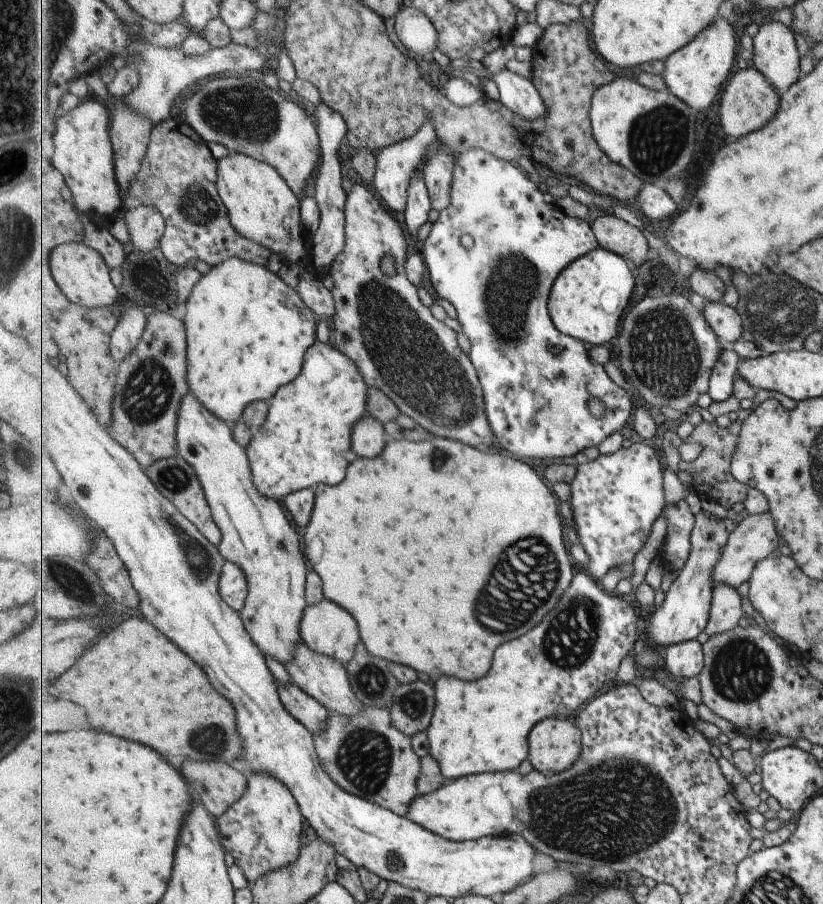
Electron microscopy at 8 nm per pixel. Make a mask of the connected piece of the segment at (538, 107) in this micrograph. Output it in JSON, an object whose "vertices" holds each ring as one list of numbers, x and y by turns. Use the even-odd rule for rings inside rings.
{"vertices":[[506,67,492,77,499,92,499,102,525,120,547,118,547,102,532,80,527,80]]}

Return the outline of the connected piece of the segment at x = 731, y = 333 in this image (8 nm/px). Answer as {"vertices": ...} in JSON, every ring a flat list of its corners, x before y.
{"vertices":[[705,300,702,306,703,316,711,323,711,328,725,344,737,342,743,336,743,320,736,308,723,302]]}

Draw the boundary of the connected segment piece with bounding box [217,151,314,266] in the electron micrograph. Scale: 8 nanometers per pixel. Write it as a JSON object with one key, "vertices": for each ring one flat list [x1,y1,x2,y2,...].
{"vertices":[[234,151,218,163,218,189,235,228,243,236,271,248,275,254,285,255,286,263,299,262,299,266,303,266,303,262,311,262,314,236,303,224,301,197,282,174,271,163]]}

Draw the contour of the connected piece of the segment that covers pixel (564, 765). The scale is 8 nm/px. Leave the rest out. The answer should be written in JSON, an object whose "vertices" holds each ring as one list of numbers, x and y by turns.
{"vertices":[[546,718,530,732,530,748,533,769,546,775,565,772,582,756,582,730,576,719]]}

